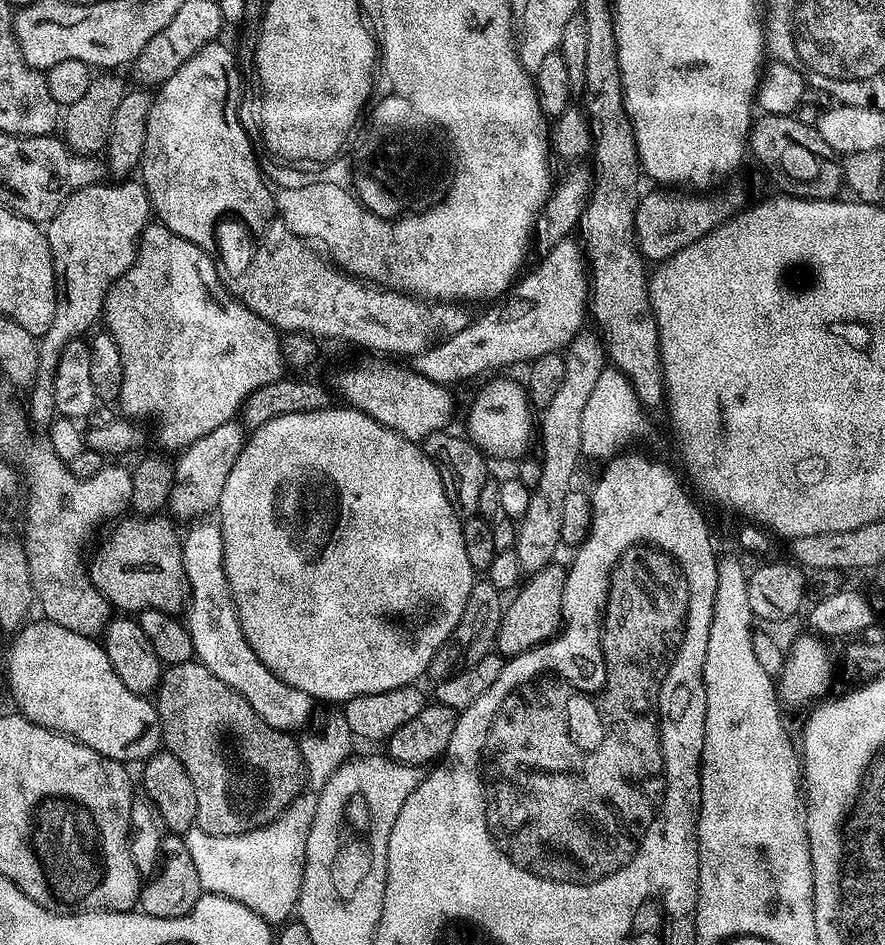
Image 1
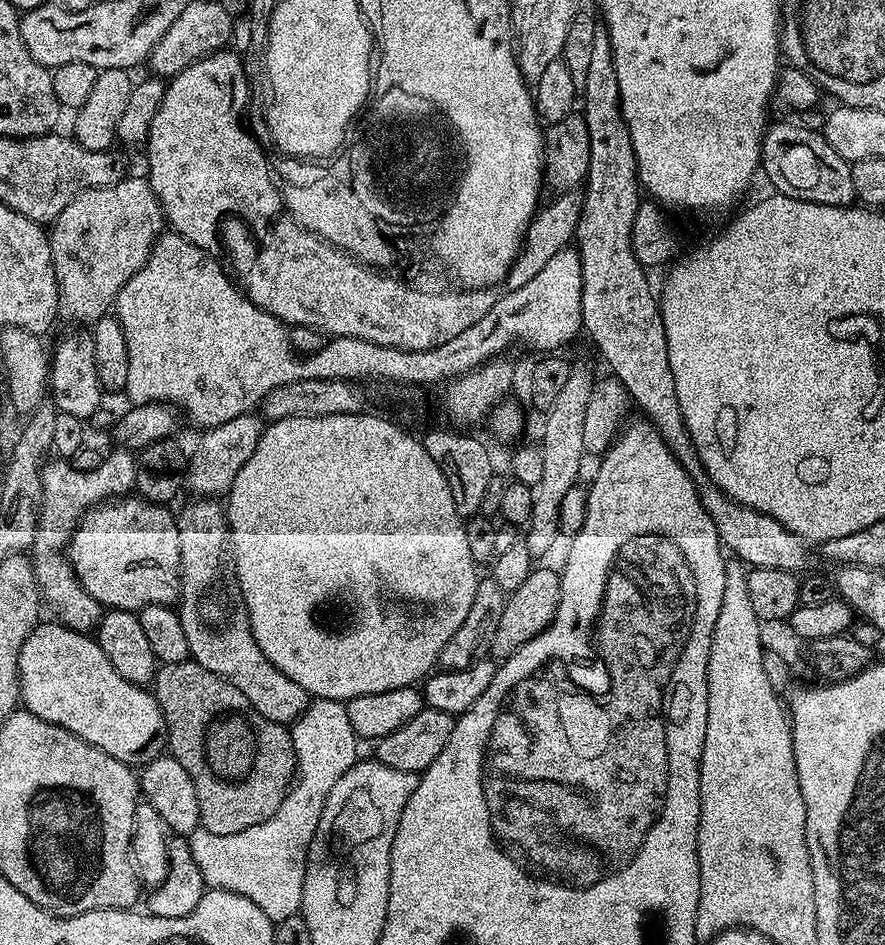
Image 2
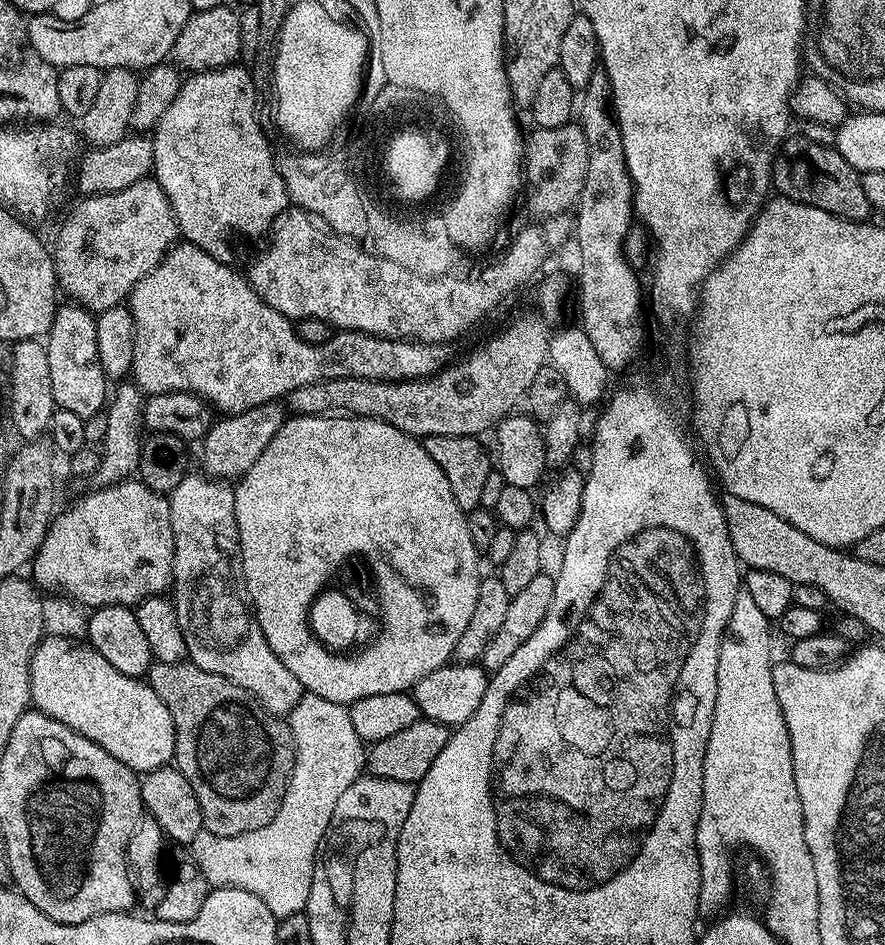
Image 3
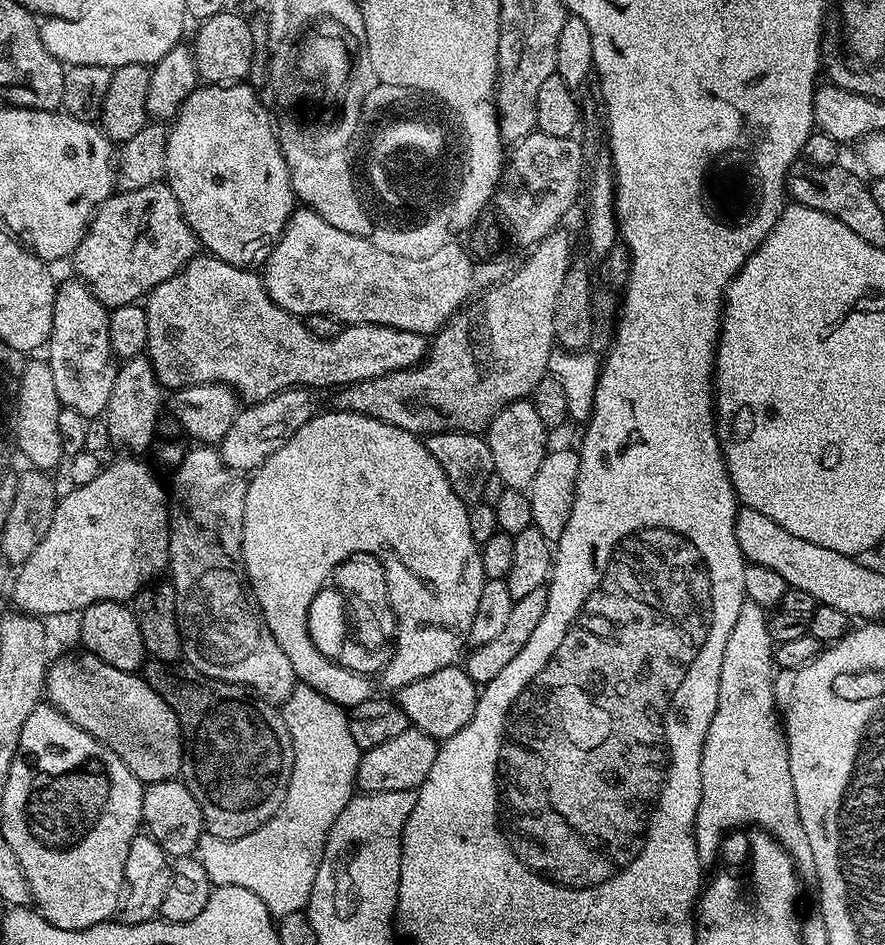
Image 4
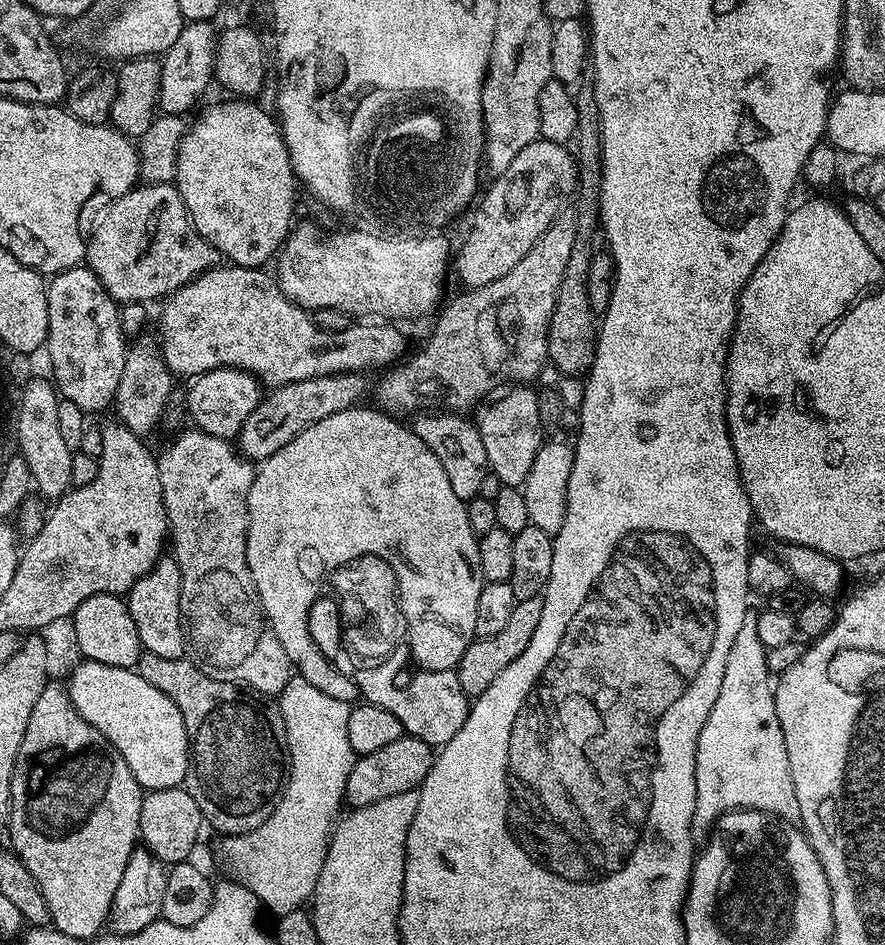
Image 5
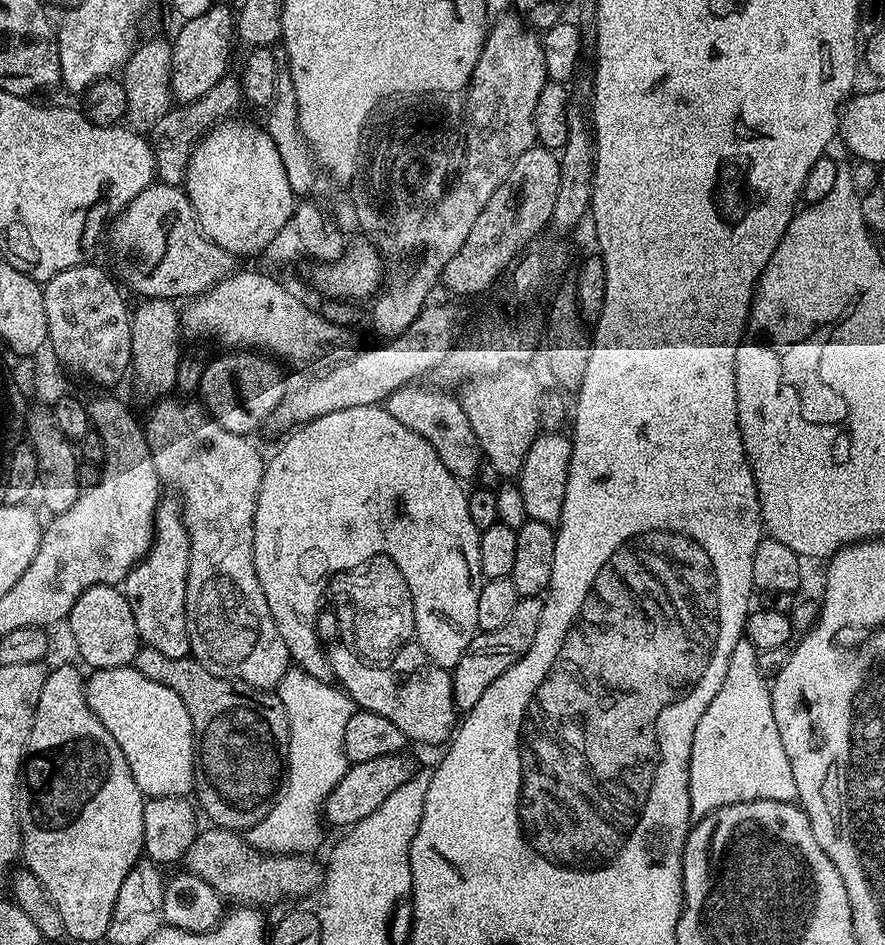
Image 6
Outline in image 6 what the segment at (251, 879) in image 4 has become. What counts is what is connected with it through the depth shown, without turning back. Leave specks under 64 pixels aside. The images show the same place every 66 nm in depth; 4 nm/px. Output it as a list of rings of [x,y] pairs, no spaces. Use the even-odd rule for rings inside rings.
[[[295,666],[288,667],[286,674],[282,674],[274,691],[288,715],[286,771],[270,814],[266,814],[266,818],[262,818],[262,822],[258,822],[253,828],[247,829],[246,839],[260,852],[278,856],[312,854],[320,844],[320,824],[322,825],[322,809],[326,798],[330,794],[330,790],[334,790],[334,786],[338,786],[338,782],[342,782],[342,778],[350,766],[344,749],[344,727],[346,722],[350,722],[354,705],[343,688],[335,683],[322,682],[318,678],[314,678],[314,674],[306,674],[306,670]]]

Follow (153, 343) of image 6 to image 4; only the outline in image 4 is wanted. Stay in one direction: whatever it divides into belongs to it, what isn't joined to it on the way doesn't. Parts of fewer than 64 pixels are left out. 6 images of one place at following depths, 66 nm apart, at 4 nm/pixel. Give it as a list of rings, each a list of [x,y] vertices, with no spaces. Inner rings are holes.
[[[147,355],[135,356],[123,361],[117,367],[114,390],[110,393],[110,398],[112,402],[110,411],[106,416],[109,441],[115,447],[117,444],[120,448],[129,448],[132,451],[129,453],[132,454],[139,453],[136,452],[139,448],[148,450],[153,438],[155,438],[156,421],[162,415],[162,409],[166,404],[166,396]]]

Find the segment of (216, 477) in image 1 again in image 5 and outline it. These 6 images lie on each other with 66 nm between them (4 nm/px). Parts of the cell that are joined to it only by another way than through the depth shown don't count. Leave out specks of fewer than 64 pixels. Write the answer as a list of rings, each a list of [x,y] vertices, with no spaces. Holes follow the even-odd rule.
[[[343,372],[322,378],[310,378],[302,382],[283,384],[281,388],[273,388],[261,399],[259,406],[246,418],[238,437],[238,448],[247,459],[259,462],[270,458],[286,442],[290,442],[306,426],[314,422],[322,422],[322,418],[330,418],[330,414],[338,414],[347,408],[355,408],[361,403],[364,391],[369,391],[370,384],[358,372]]]

